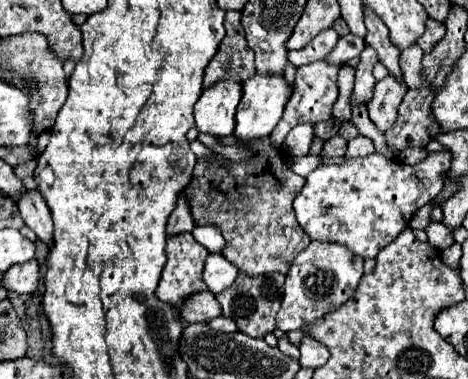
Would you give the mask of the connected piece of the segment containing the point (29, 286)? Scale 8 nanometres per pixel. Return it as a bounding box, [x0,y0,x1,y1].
[2,260,40,294]

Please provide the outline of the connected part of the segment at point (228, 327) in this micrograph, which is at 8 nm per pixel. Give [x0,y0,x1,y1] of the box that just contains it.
[208,316,236,332]

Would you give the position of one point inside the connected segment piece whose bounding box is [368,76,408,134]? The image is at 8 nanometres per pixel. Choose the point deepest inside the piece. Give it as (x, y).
(388, 94)

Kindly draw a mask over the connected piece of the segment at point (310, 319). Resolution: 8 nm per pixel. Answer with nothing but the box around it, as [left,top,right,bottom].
[276,242,364,330]

